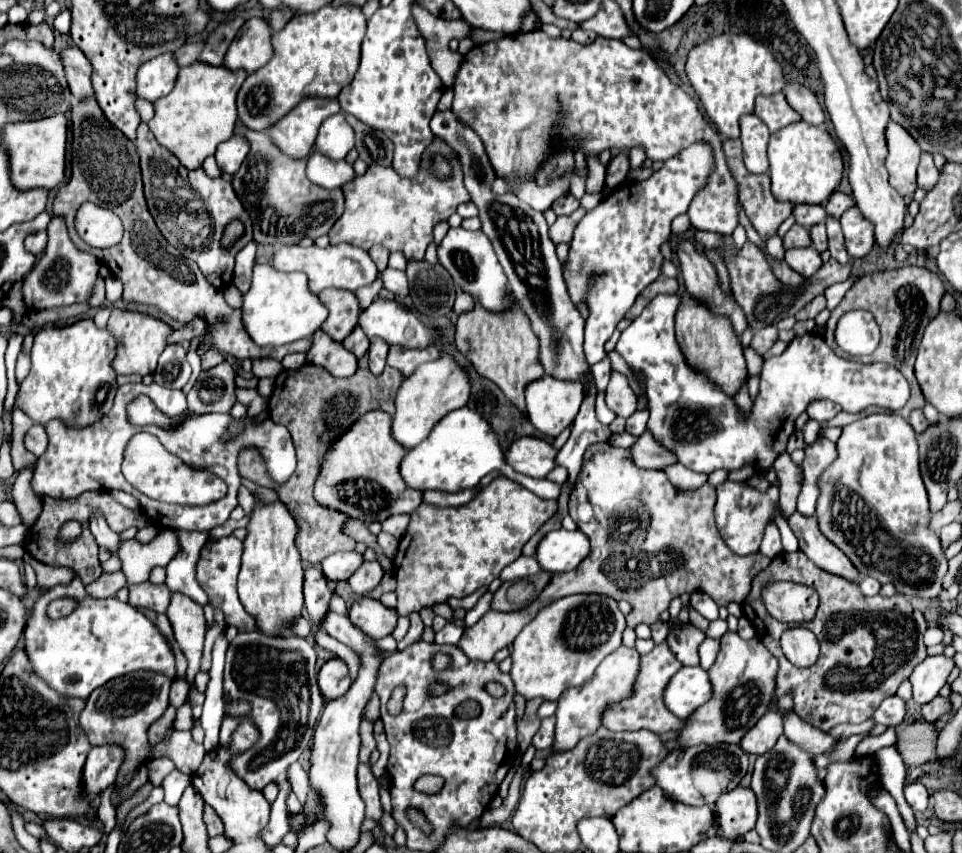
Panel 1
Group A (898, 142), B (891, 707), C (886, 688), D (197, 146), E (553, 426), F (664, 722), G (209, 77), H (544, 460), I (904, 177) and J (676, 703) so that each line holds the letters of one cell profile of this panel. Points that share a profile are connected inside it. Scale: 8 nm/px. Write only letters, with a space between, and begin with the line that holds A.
A I
B
C
D G
E
F
H
J

